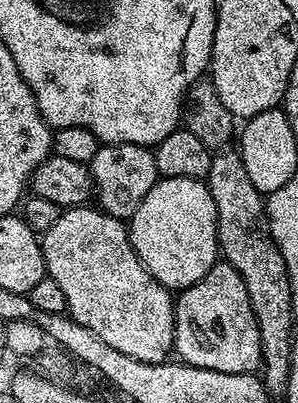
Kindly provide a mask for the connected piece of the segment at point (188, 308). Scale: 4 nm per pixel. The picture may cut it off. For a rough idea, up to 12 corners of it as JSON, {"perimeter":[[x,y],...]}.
{"perimeter":[[217,262],[174,303],[183,363],[248,374],[261,336],[234,266]]}

